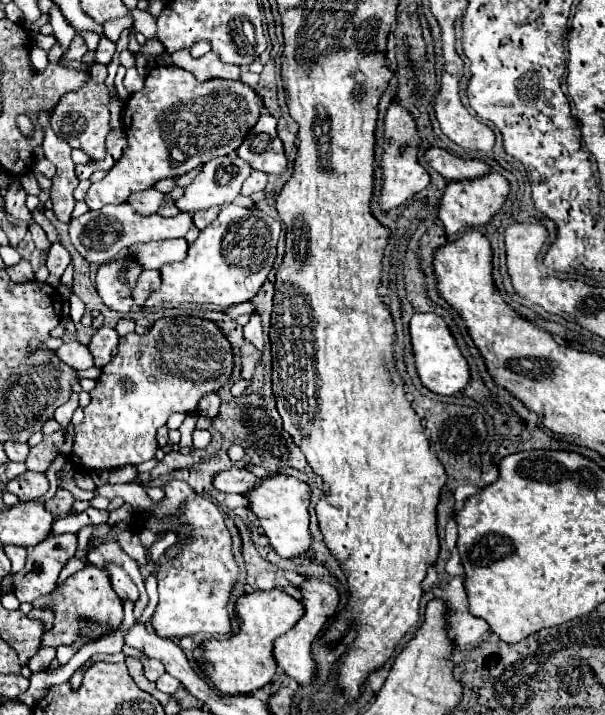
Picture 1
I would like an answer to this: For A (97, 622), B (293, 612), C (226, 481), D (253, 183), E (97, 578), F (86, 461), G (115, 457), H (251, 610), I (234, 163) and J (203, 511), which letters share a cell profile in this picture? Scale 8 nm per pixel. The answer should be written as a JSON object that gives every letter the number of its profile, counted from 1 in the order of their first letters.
{"A":1,"B":2,"C":3,"D":4,"E":1,"F":5,"G":5,"H":2,"I":6,"J":7}

